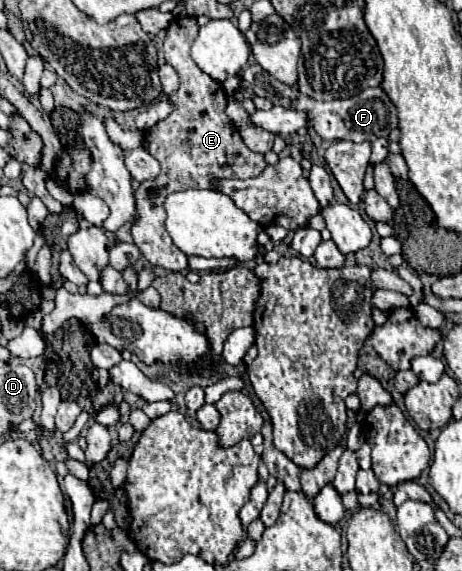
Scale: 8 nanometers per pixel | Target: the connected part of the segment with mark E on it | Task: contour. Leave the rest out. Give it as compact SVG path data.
M176 17L168 27L168 35L164 39L164 57L180 75L180 89L168 95L168 101L174 105L174 111L150 127L144 133L144 149L160 161L160 175L154 181L144 181L134 191L136 199L136 223L132 223L130 233L134 245L140 253L158 267L168 271L188 269L186 255L172 243L170 235L164 229L164 199L174 191L184 189L216 189L216 179L250 179L264 171L268 165L264 155L250 151L238 129L232 125L228 115L224 113L226 95L218 81L200 71L200 67L190 57L190 45L198 35L196 17Z

